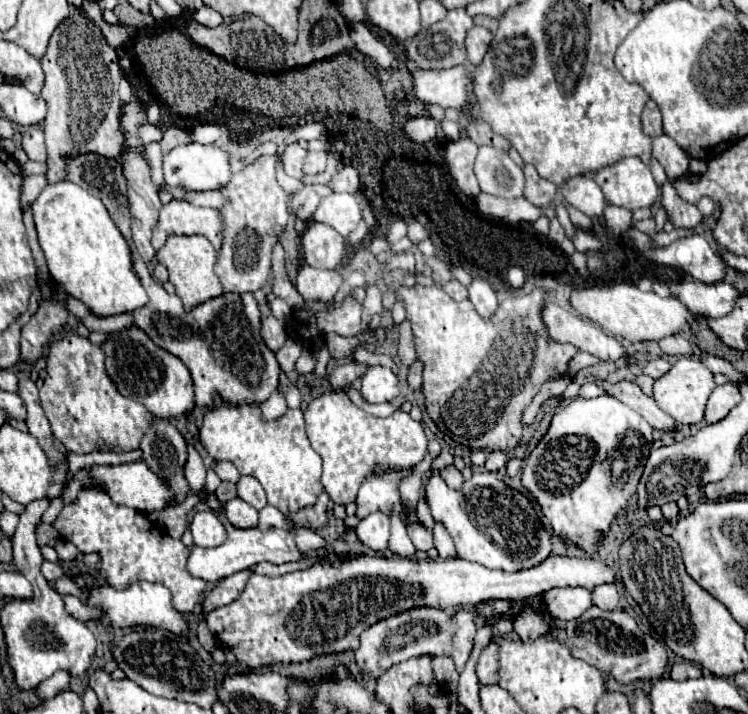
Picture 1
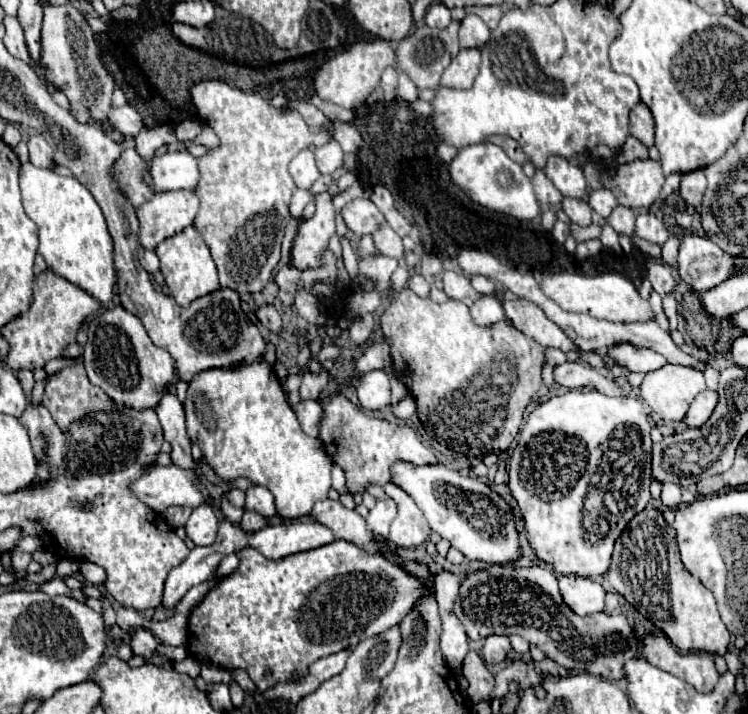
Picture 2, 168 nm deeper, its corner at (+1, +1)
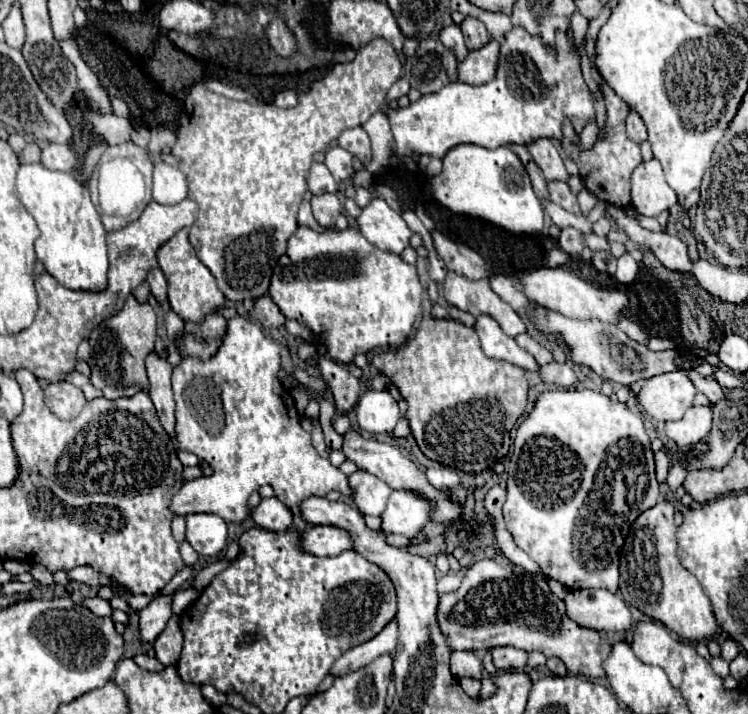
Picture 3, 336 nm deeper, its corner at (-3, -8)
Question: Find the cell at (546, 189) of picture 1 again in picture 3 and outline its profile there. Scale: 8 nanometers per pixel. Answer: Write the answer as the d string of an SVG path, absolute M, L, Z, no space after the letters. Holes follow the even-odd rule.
M549 182L549 194L551 194L551 202L565 208L567 212L579 214L579 204L577 204L577 196L569 190L567 182Z

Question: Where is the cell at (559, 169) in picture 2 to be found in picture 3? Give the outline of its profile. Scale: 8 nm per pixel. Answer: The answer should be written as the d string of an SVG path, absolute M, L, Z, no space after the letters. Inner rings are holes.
M539 138L539 140L535 140L531 144L525 144L525 146L527 146L531 158L543 170L543 174L545 174L545 178L549 182L551 180L563 180L563 182L567 182L569 174L567 174L567 170L563 166L563 160L561 160L555 144L549 138Z

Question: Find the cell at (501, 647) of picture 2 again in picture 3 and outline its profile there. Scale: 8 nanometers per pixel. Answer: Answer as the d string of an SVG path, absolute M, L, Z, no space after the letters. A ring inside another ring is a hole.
M511 646L493 648L493 662L497 670L519 670L527 666L527 652Z

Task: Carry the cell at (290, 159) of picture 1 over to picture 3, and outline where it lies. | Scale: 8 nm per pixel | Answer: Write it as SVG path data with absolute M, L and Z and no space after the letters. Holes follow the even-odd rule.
M313 162L311 170L309 170L307 186L309 186L309 190L311 190L313 194L325 194L325 192L337 192L339 182L331 176L331 172L327 170L325 164Z

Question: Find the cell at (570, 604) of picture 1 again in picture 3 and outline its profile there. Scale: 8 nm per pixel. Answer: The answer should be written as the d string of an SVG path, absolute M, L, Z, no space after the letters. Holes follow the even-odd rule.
M573 590L565 598L567 616L583 628L597 632L623 632L633 626L625 600L607 590Z

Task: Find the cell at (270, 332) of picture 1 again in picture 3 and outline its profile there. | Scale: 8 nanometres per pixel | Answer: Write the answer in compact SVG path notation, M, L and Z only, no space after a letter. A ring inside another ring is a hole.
M261 296L255 300L253 306L253 314L255 318L265 326L265 328L279 328L285 322L285 316L281 314L281 310L277 308L277 304L269 298L269 296Z

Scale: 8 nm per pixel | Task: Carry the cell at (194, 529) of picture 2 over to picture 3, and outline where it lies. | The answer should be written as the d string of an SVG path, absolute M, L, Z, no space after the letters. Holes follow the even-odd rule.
M187 514L185 538L201 556L217 556L227 546L227 522L217 514Z

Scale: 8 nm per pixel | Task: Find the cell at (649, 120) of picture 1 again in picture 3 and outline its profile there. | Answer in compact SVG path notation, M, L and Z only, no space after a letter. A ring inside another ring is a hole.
M631 110L629 116L627 116L627 136L635 142L647 140L647 128L645 128L641 116L635 110Z

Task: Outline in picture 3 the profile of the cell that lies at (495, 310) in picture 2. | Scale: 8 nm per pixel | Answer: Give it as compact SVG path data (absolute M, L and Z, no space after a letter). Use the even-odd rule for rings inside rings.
M479 316L477 324L475 324L475 332L477 332L477 336L481 340L481 348L487 356L511 362L525 370L539 372L539 364L535 362L535 358L529 352L521 350L515 344L515 340L511 336L507 336L491 316Z

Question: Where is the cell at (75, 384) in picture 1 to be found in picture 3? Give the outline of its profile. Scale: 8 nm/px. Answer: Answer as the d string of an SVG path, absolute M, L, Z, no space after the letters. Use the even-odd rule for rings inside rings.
M57 382L45 388L45 404L57 418L71 420L81 412L87 400L77 386L69 382Z

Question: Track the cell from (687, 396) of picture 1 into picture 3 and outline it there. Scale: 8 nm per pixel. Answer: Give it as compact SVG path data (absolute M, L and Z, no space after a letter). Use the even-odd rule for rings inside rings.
M675 370L649 378L637 398L653 420L667 422L681 420L685 410L691 408L695 394L697 388L693 382L681 370Z

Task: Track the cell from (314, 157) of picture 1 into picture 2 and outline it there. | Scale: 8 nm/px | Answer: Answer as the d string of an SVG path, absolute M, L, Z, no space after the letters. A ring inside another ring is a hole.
M333 139L327 145L321 145L315 149L315 161L321 173L333 173L335 169L341 167L343 161L343 151L339 147L339 143Z

